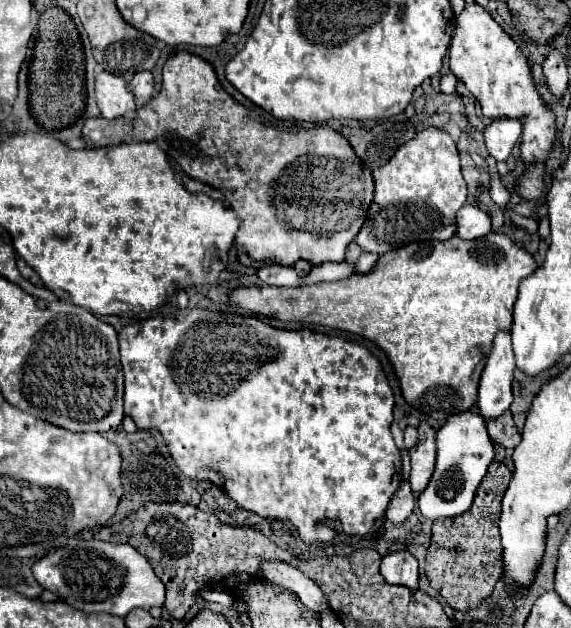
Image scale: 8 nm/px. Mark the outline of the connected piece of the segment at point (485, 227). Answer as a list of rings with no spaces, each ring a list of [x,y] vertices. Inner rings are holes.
[[[464,205],[458,211],[458,237],[462,239],[480,239],[492,231],[490,215],[474,205]]]

